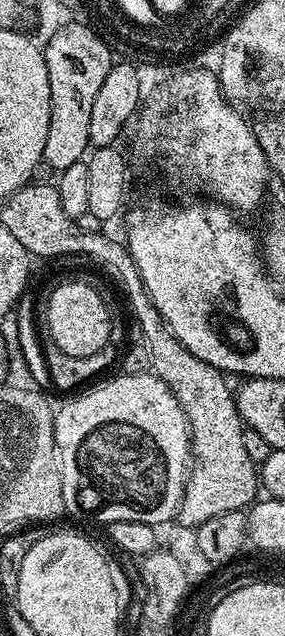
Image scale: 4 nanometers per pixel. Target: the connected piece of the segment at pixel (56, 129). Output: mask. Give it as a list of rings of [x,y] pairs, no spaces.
[[[71,22],[73,24],[69,26],[63,26],[60,30],[55,30],[51,34],[51,39],[48,40],[47,46],[42,47],[43,59],[47,65],[47,71],[49,72],[49,96],[51,97],[51,115],[49,116],[49,137],[45,139],[45,152],[43,153],[43,162],[46,165],[51,165],[55,172],[69,168],[69,164],[77,164],[84,161],[85,155],[88,153],[91,141],[89,140],[89,119],[93,113],[93,103],[95,103],[97,92],[101,88],[102,82],[105,80],[105,76],[109,76],[109,59],[107,51],[100,45],[97,40],[97,32],[86,24],[79,22]]]

